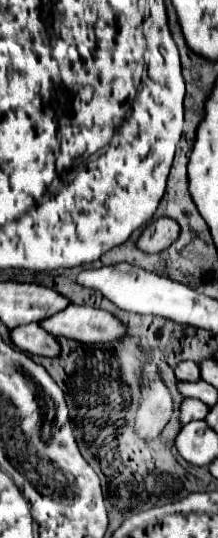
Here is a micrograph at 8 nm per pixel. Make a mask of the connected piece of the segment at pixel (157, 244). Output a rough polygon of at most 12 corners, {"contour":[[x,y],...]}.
{"contour":[[157,218],[143,230],[137,246],[161,252],[179,238],[173,218]]}

